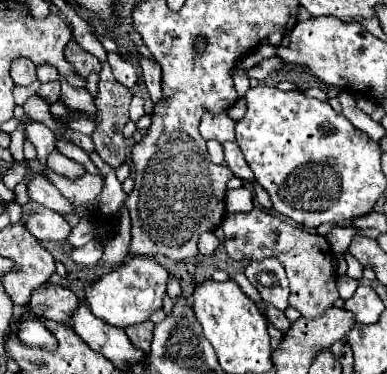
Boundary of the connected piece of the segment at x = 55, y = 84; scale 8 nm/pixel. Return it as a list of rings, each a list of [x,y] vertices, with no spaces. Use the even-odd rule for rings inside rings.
[[[53,80],[53,82],[45,82],[45,84],[41,84],[41,88],[39,88],[39,96],[43,96],[45,100],[49,100],[51,104],[59,98],[59,92],[61,92],[61,82],[59,80]]]

